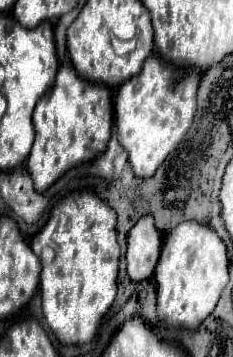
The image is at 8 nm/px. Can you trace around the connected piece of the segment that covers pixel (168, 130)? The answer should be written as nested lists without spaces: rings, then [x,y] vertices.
[[[150,56],[138,76],[130,78],[118,88],[114,100],[118,142],[128,152],[128,162],[138,178],[154,176],[156,168],[182,142],[182,128],[188,128],[196,114],[196,90],[200,84],[200,74],[190,72],[190,76],[184,76],[178,80],[178,84],[170,84],[172,74],[174,72],[166,68],[164,60]]]

